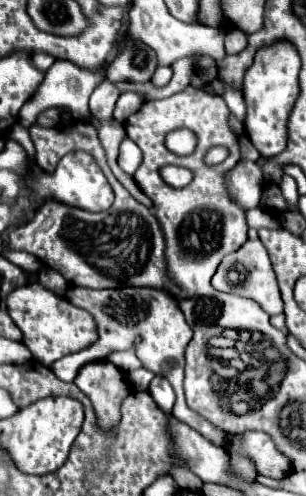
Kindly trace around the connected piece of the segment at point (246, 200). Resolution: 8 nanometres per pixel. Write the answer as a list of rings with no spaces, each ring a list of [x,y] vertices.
[[[240,160],[228,174],[226,174],[226,186],[236,204],[242,208],[256,208],[260,202],[262,192],[262,170],[256,166],[256,162]]]

